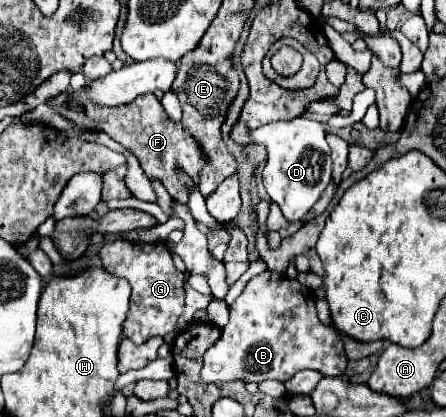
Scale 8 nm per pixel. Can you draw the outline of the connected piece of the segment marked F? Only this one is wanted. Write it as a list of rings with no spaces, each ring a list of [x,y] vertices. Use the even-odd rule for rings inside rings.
[[[143,95],[139,97],[139,101],[133,101],[123,109],[91,109],[91,105],[87,105],[87,117],[99,123],[99,131],[107,133],[113,141],[121,143],[127,151],[131,151],[137,157],[145,175],[149,179],[161,181],[167,193],[177,203],[185,205],[189,201],[191,187],[179,179],[177,171],[189,175],[193,179],[193,185],[199,187],[199,171],[205,167],[207,157],[197,139],[191,133],[185,133],[181,123],[169,119],[155,95]]]

